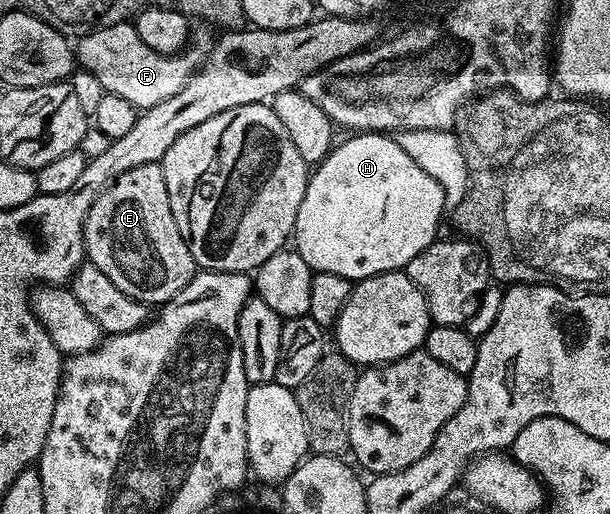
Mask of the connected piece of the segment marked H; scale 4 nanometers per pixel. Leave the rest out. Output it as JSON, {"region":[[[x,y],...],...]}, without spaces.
{"region":[[[354,133],[349,137],[331,147],[325,159],[309,172],[304,201],[300,201],[300,213],[296,213],[292,243],[300,257],[308,261],[311,271],[336,273],[357,281],[385,271],[401,271],[416,253],[428,249],[439,238],[438,222],[447,205],[444,189],[400,149],[397,138],[386,133]]]}

